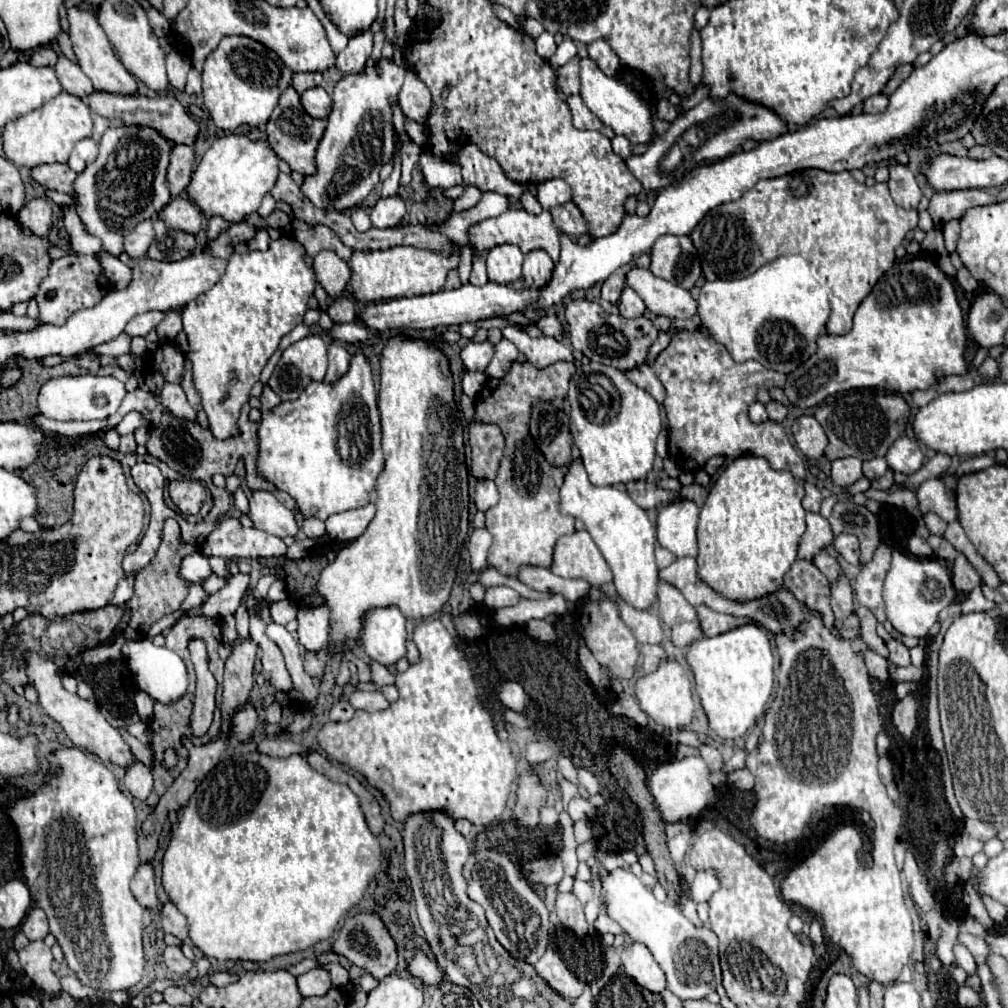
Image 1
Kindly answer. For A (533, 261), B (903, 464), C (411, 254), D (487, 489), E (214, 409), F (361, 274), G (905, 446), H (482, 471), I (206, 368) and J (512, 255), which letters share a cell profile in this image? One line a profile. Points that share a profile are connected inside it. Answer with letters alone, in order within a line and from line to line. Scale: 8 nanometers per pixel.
A
B G
C F
D
E I
H
J

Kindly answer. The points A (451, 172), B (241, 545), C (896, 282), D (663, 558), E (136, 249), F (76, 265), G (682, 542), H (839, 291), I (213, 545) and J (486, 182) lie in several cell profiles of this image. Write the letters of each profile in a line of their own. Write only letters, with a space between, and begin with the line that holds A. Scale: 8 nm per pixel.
A
B I
C
D
E
F
G
H
J

